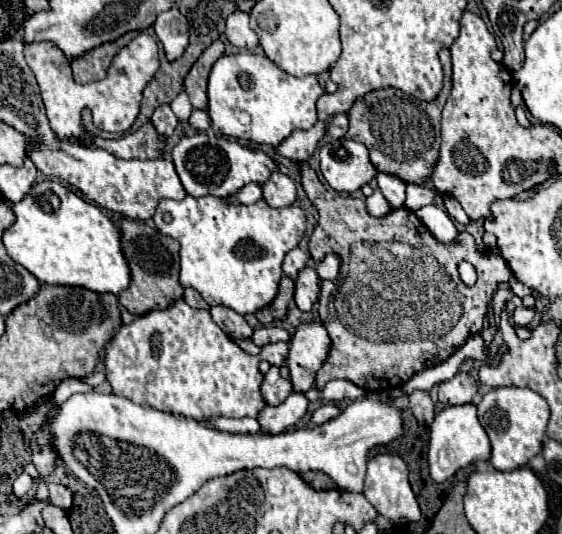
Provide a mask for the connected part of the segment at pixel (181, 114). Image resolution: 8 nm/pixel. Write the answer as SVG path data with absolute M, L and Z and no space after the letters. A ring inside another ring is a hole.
M180 92L180 94L170 102L170 106L172 106L172 110L174 110L174 114L176 114L176 118L178 118L180 122L186 122L186 120L188 120L188 116L190 116L190 112L192 112L192 104L190 104L190 100L188 100L188 96L186 96L184 92Z

